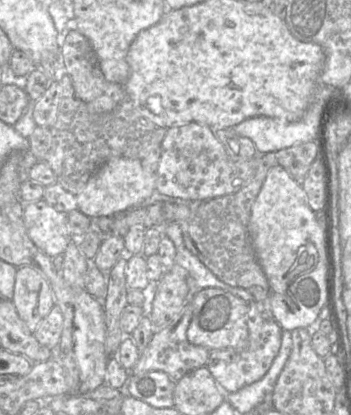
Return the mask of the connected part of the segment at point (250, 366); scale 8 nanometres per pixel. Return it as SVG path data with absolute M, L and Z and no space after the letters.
M256 301L249 302L247 314L248 339L245 346L209 350L206 367L225 393L260 380L269 370L282 340L282 328L274 319L263 317Z

